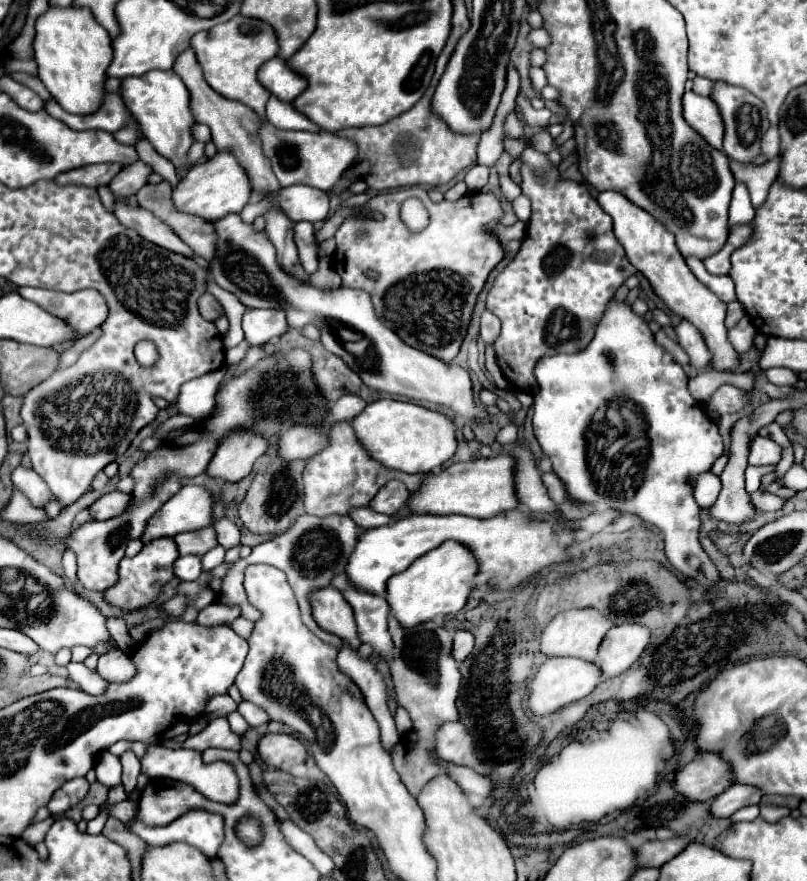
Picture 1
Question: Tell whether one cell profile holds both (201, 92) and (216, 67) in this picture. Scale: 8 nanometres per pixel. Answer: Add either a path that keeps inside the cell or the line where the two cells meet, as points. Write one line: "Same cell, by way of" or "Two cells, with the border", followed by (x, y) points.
Two cells, with the border (190, 46), (195, 52), (199, 65), (203, 68), (208, 84), (217, 93), (229, 99), (241, 101), (241, 103), (251, 107), (263, 121)

